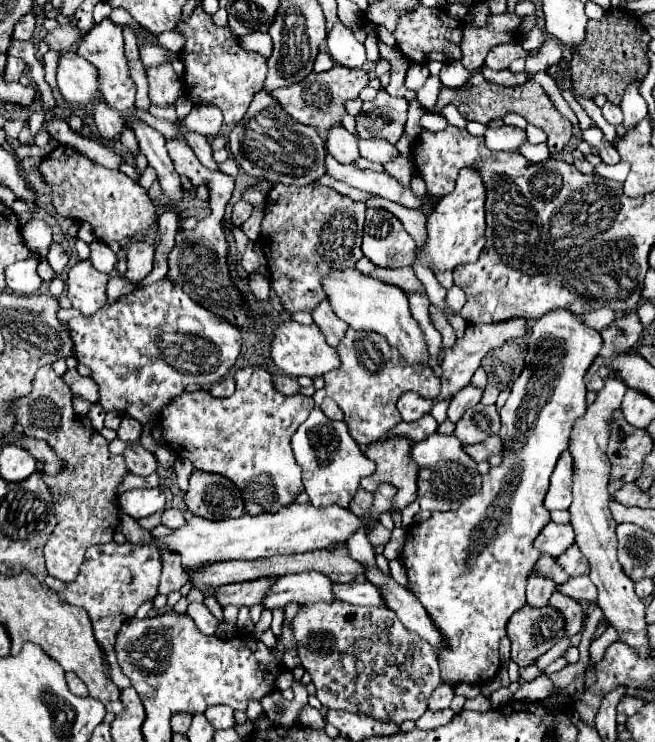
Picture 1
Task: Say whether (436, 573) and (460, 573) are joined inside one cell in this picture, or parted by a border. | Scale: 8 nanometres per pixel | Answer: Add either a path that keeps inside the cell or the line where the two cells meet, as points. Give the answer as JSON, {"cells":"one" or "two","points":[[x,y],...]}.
{"cells":"one","points":[[448,573]]}

